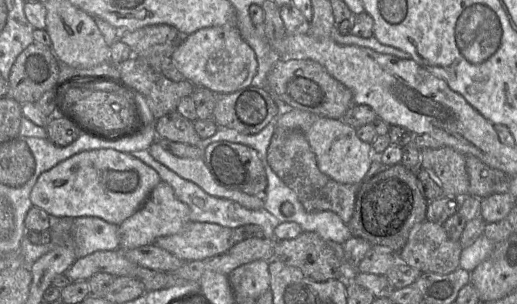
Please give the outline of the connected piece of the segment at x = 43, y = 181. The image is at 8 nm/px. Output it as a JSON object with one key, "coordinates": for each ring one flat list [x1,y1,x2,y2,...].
{"coordinates":[[113,149,80,152,37,179,30,199,50,217,92,216,119,225,133,215,161,182,158,173,139,159]]}

